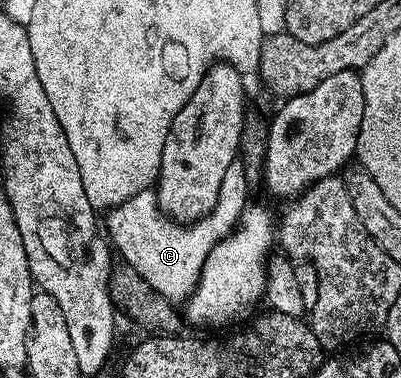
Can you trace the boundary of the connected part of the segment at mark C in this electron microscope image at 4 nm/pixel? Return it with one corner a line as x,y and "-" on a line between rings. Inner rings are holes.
235,160
224,172
220,193
212,212
206,213
193,223
181,223
168,218
159,208
157,193
153,189
138,192
118,206
107,211
104,228
107,239
115,253
133,270
153,292
171,302
184,302
194,291
203,270
204,260
212,248
239,225
249,200
246,169
240,160

